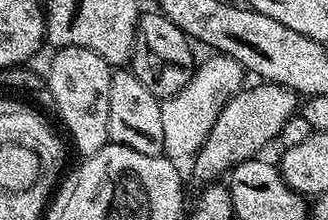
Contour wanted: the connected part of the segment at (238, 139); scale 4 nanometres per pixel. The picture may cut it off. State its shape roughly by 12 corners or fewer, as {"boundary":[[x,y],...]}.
{"boundary":[[243,87],[194,153],[215,183],[279,139],[299,111],[292,89]]}

